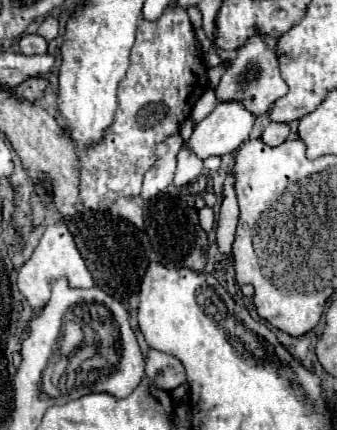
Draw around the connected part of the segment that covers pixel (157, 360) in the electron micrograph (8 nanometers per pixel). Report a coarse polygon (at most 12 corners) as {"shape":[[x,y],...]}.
{"shape":[[148,351],[146,375],[166,391],[180,387],[182,363]]}

